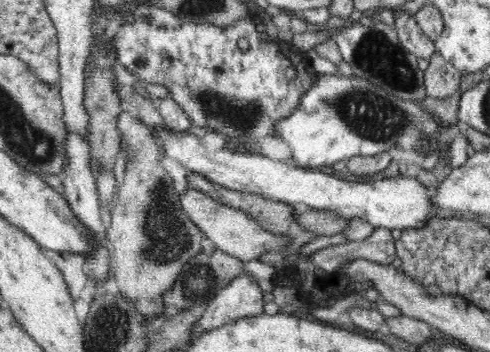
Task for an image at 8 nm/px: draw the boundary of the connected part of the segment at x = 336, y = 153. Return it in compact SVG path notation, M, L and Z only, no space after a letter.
M318 73L315 81L290 116L273 124L273 134L292 150L292 166L333 166L354 156L376 156L397 145L430 156L438 146L449 144L443 159L446 166L460 168L467 162L471 149L462 124L443 126L422 104L393 96L359 75L348 78L340 73Z

